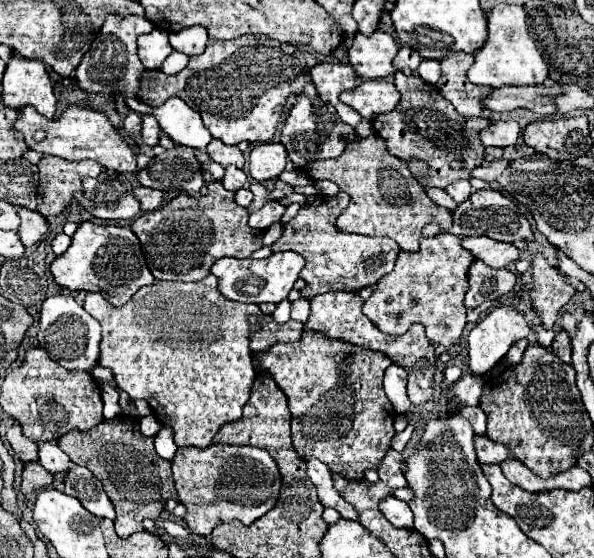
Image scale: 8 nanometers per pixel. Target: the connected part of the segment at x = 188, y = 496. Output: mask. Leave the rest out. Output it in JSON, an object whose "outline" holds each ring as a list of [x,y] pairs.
{"outline":[[[209,445],[205,449],[181,447],[177,449],[173,459],[173,479],[179,493],[179,501],[187,507],[187,527],[203,537],[207,537],[213,531],[213,527],[223,521],[239,519],[243,525],[251,525],[275,507],[281,491],[281,475],[275,459],[265,449],[251,445]]]}

